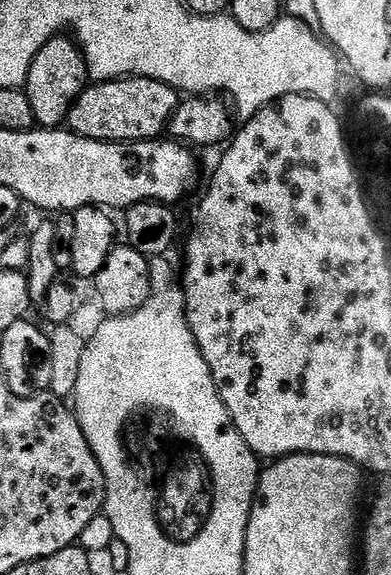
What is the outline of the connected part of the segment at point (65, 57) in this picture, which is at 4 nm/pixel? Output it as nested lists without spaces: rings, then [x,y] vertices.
[[[66,34],[50,39],[41,49],[41,53],[33,57],[25,84],[36,124],[43,129],[62,128],[66,124],[67,114],[71,112],[71,106],[88,86],[87,62],[83,60],[80,44]]]

